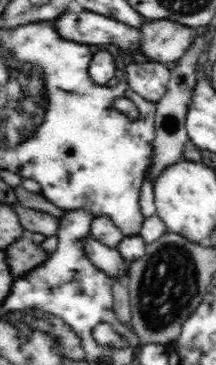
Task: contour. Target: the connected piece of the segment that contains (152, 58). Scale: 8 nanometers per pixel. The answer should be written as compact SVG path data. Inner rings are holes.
M171 19L149 20L141 27L149 62L174 65L187 51L195 29Z

